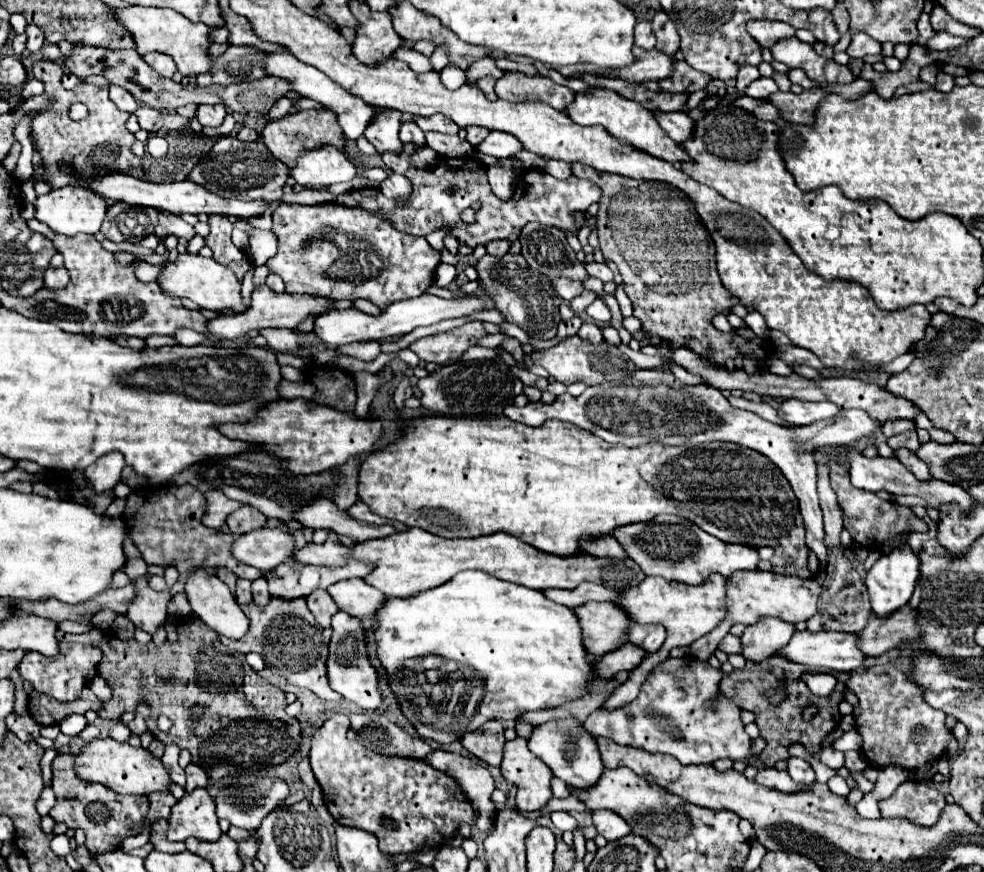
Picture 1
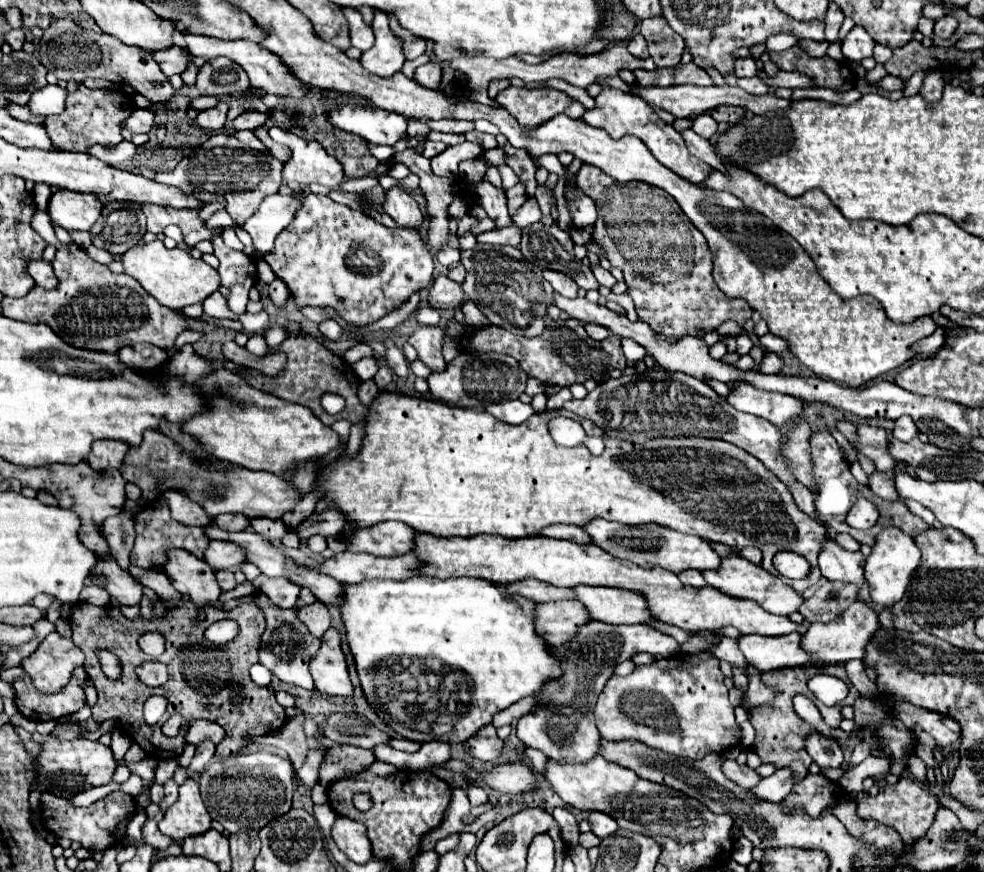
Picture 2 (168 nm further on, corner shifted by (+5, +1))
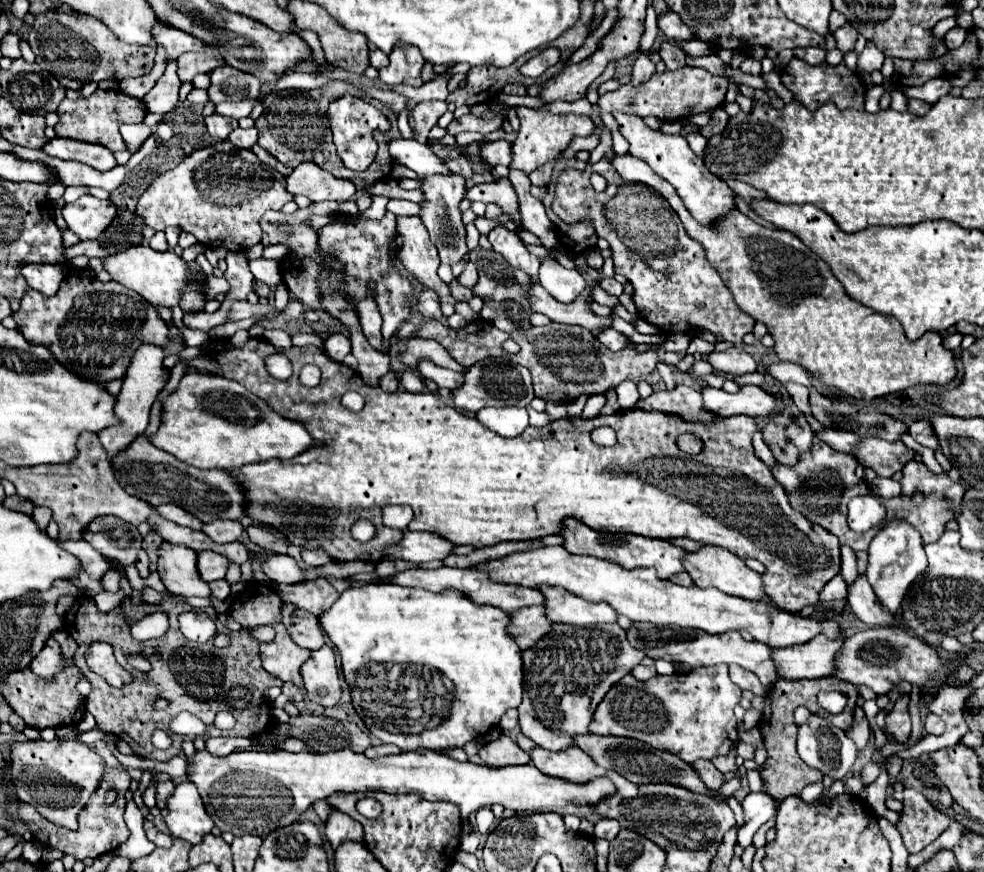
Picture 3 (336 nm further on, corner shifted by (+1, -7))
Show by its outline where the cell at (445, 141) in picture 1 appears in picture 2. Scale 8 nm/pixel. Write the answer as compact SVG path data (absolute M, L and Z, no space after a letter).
M412 121L412 123L408 123L408 135L410 137L416 137L416 139L426 139L428 137L428 125L424 123L424 121Z

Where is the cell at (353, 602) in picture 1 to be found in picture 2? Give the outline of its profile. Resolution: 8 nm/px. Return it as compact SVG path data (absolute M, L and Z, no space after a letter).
M292 567L292 569L288 569L288 579L292 583L308 587L316 595L316 599L326 605L340 605L344 599L344 583L340 583L328 575L322 575L322 573L310 571L310 569Z

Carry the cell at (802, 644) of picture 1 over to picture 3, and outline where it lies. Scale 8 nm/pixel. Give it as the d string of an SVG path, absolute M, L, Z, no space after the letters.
M632 623L632 627L626 631L626 637L632 647L640 649L646 657L650 657L654 661L664 659L664 661L672 661L672 663L688 663L694 669L710 667L710 665L718 665L718 663L726 663L726 665L734 663L734 665L740 665L752 673L756 673L762 685L772 685L778 679L776 665L770 657L772 649L758 641L744 641L738 631L710 635L710 633L702 633L700 629L680 629L678 625L658 627L658 625Z

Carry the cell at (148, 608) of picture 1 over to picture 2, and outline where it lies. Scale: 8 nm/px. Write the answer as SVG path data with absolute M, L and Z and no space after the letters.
M100 559L92 575L106 575L108 593L116 597L122 605L140 605L144 597L144 585L136 581L136 577L132 577L130 573L124 573L124 569L120 569L114 559Z

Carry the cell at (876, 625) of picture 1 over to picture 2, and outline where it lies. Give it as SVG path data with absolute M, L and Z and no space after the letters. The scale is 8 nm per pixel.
M856 601L846 613L842 613L832 623L826 623L826 625L812 623L802 637L802 645L816 657L816 661L820 661L820 665L846 663L850 659L864 657L864 647L868 645L868 641L876 631L878 631L878 613L870 605Z

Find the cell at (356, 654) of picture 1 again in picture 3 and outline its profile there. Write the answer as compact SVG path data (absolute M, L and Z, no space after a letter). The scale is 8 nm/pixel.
M328 645L310 653L310 659L300 667L300 675L310 701L334 707L334 699L340 697L340 677L334 653Z

